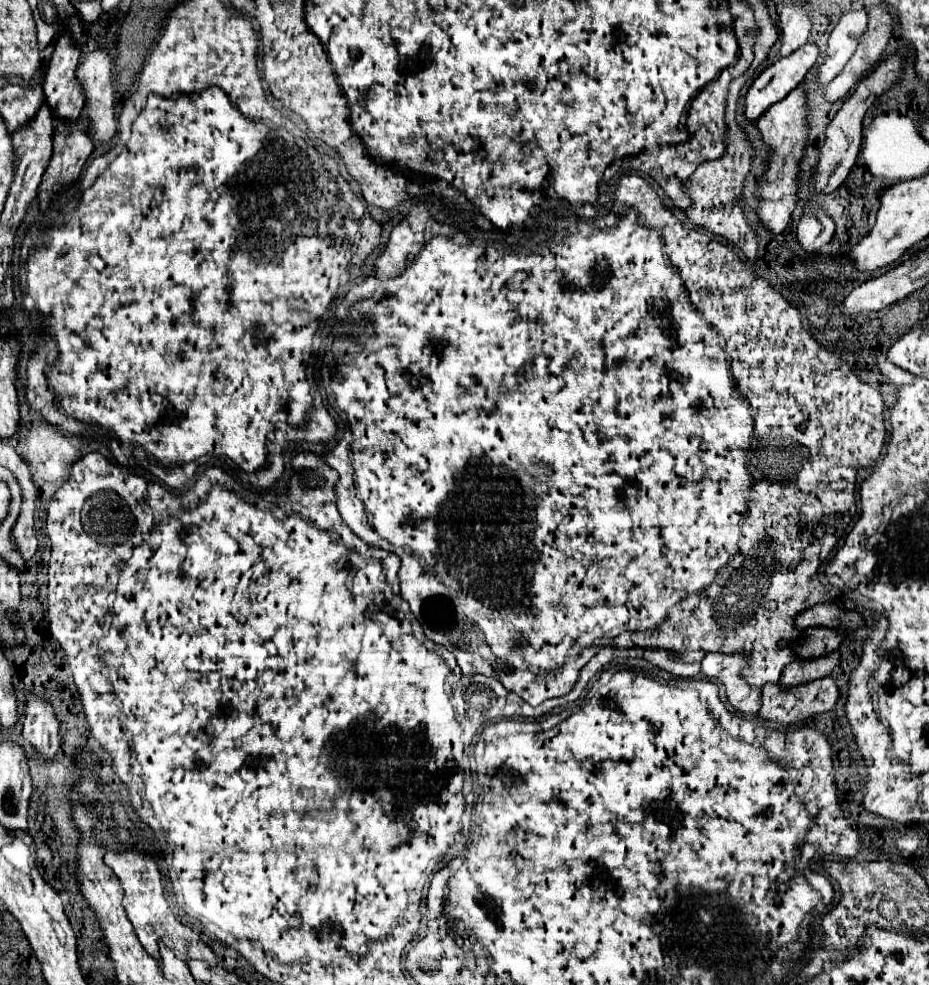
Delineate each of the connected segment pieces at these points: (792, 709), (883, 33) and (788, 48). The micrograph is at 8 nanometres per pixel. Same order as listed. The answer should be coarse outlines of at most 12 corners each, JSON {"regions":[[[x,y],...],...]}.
{"regions":[[[831,676],[785,688],[763,686],[759,716],[791,726],[833,710]],[[883,6],[869,10],[869,28],[845,70],[827,84],[837,102],[881,60],[893,32]],[[803,6],[779,14],[781,56],[809,40],[811,14]]]}

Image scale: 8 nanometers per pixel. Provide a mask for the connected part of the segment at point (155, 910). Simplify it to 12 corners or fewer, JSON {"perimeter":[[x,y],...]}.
{"perimeter":[[107,854],[125,890],[123,908],[149,954],[215,964],[213,950],[183,926],[163,896],[153,858]]}

